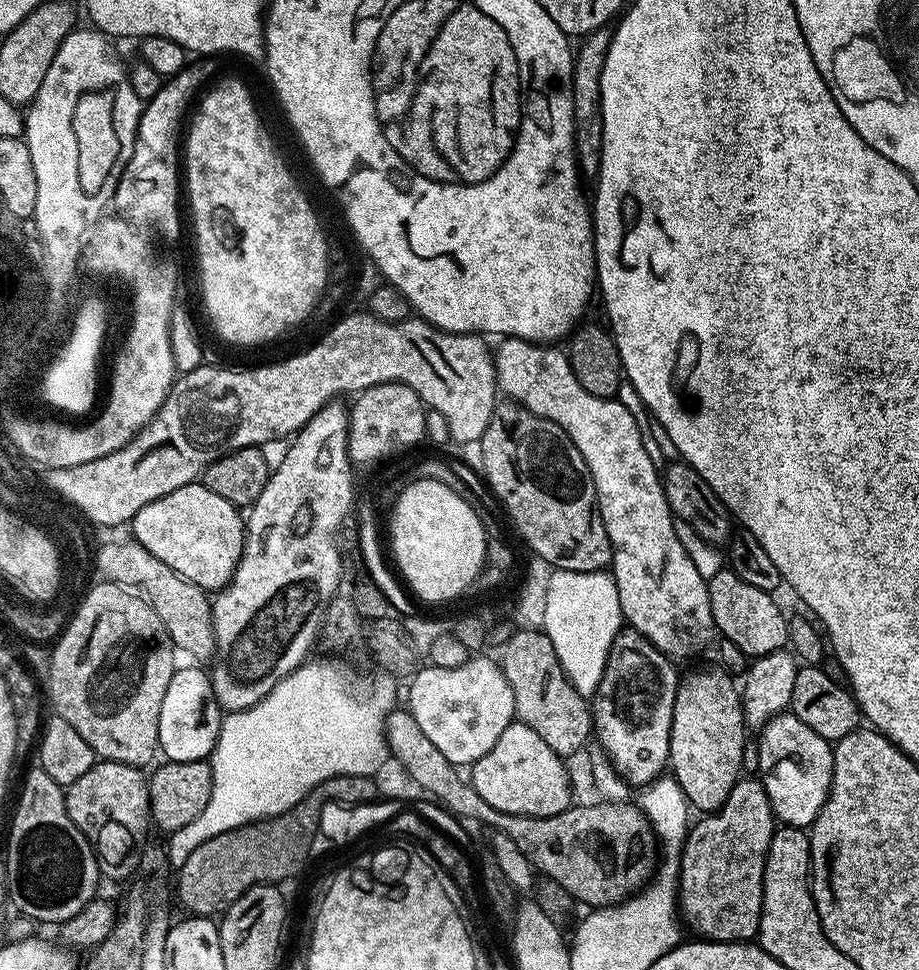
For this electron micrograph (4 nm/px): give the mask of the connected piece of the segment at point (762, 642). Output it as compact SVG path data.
M722 570L708 579L708 597L712 607L712 623L715 631L749 658L769 655L783 649L788 643L788 620L775 604L773 593L758 590L750 582L742 582L738 574Z

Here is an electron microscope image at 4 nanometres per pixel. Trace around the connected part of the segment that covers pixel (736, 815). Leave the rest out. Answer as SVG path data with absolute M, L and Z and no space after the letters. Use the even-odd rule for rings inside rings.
M740 778L730 790L721 809L705 815L696 825L691 825L683 841L684 865L680 868L678 883L678 908L688 919L688 924L697 932L697 937L708 942L748 942L759 933L760 907L764 897L764 860L772 845L774 817L768 796L759 779Z

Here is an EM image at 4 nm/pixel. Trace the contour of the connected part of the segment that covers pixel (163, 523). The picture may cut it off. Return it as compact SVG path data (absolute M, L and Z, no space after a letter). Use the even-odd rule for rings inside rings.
M193 482L142 506L138 514L130 522L130 528L136 531L134 540L150 554L157 556L166 566L176 571L182 578L194 583L199 588L211 590L219 584L228 586L232 583L240 560L244 557L246 539L246 520L235 504L226 498L219 497L201 482Z

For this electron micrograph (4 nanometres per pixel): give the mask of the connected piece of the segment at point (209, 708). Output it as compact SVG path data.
M194 666L198 668L180 668L177 667L173 671L172 677L170 678L170 686L166 686L166 698L162 702L162 710L160 711L160 721L158 722L158 734L160 735L160 743L158 745L159 751L161 753L165 752L167 759L169 761L176 761L178 763L190 763L192 760L205 760L207 761L212 755L212 751L216 748L216 739L220 733L220 722L222 719L222 709L218 701L216 701L216 695L212 692L212 681L210 679L209 673L204 673L203 667Z

